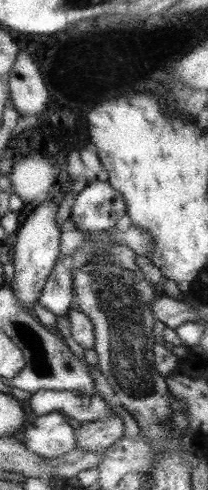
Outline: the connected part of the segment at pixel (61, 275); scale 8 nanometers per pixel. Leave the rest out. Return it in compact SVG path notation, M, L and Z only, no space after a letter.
M58 257L54 269L42 289L39 303L54 315L67 315L73 308L73 277L70 271L70 258Z

